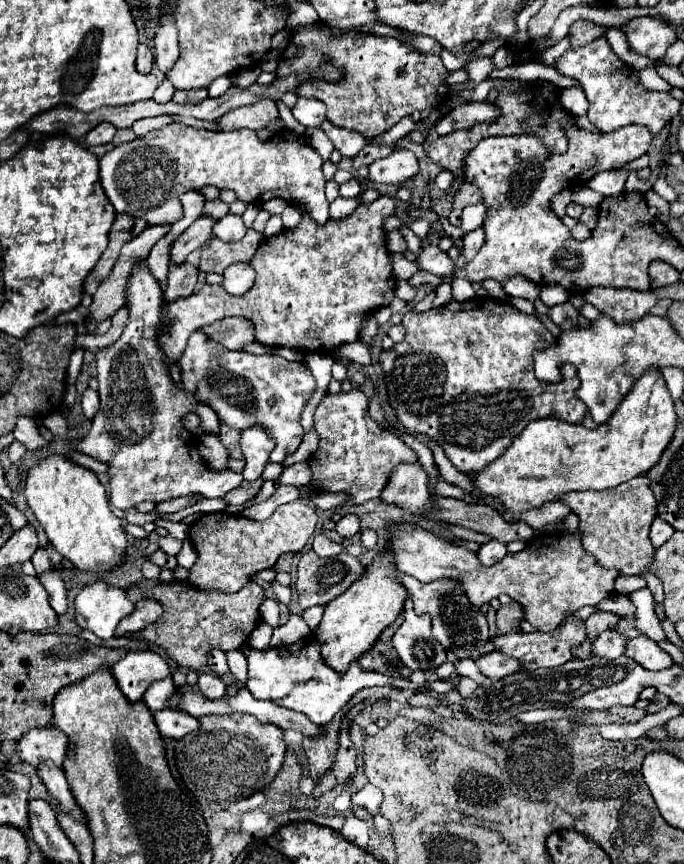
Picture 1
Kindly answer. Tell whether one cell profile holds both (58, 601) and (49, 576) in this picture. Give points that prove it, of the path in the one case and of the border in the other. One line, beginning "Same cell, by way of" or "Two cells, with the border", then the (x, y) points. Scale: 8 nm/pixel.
Same cell, by way of (58, 598)

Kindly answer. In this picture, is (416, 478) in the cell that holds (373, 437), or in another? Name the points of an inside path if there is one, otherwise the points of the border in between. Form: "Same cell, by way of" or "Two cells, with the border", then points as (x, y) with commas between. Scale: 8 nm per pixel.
Two cells, with the border (380, 498), (383, 489), (387, 486), (387, 483), (389, 482), (391, 471), (397, 465), (400, 465), (401, 463), (409, 464), (418, 462)

